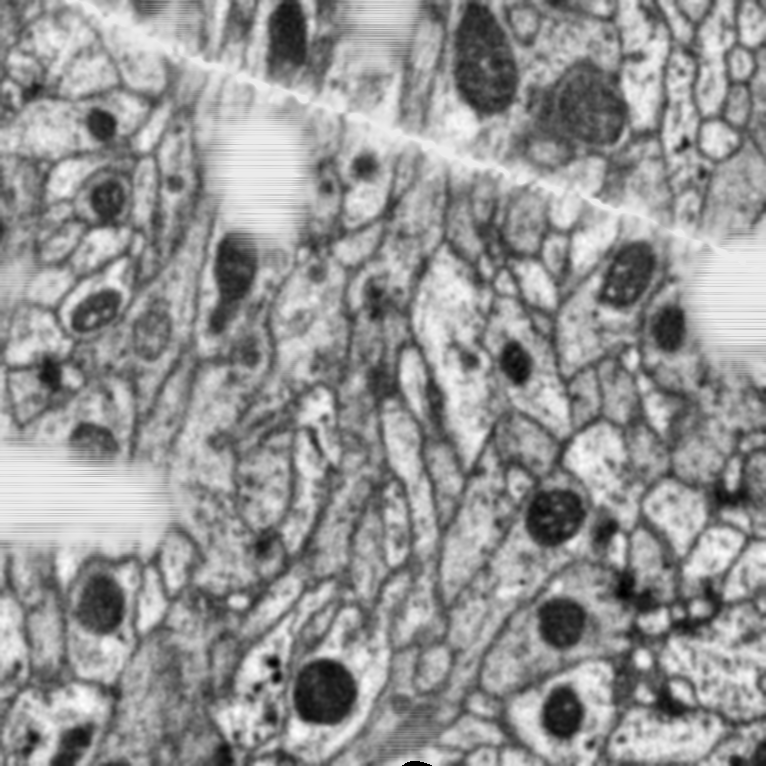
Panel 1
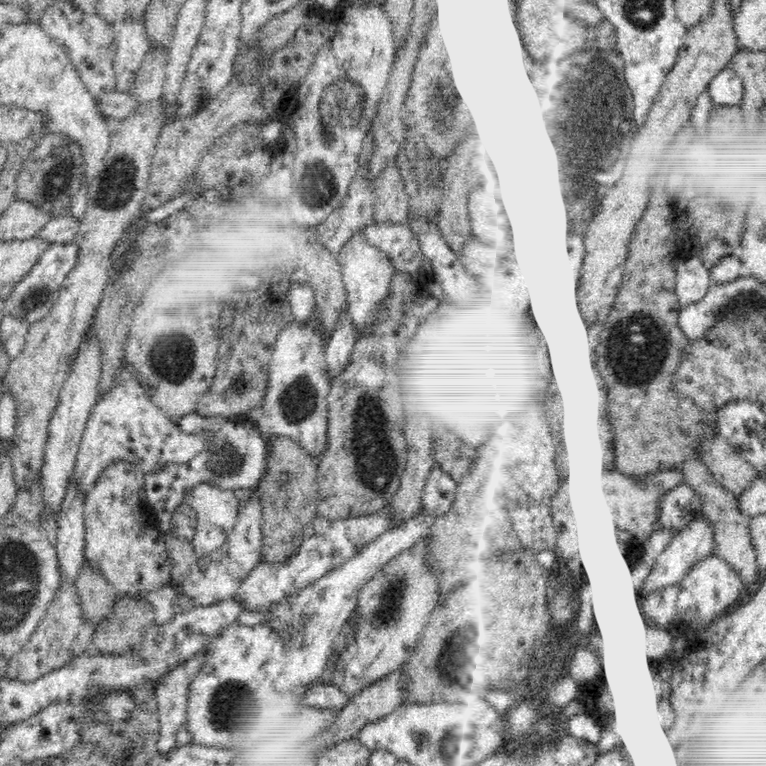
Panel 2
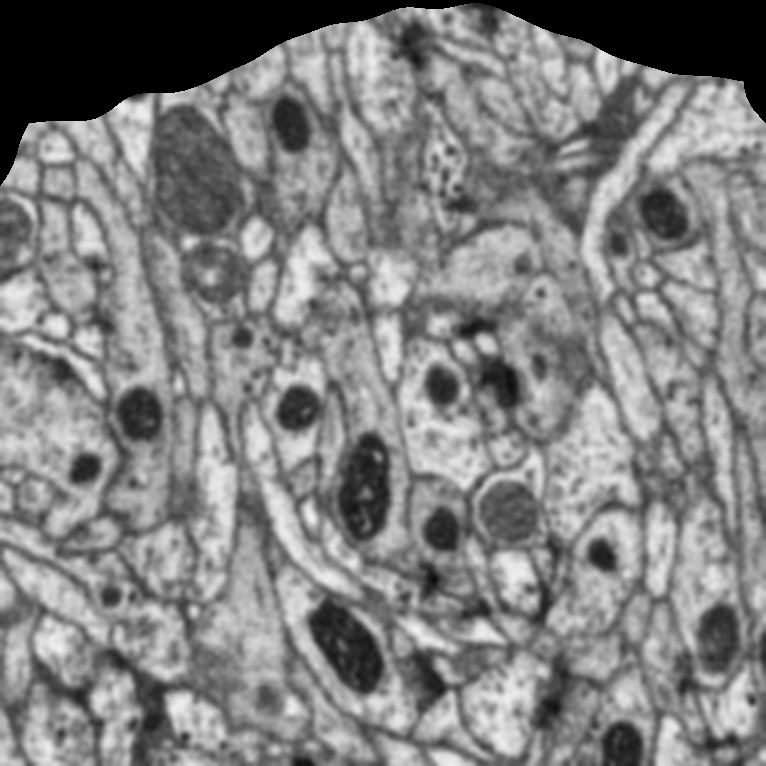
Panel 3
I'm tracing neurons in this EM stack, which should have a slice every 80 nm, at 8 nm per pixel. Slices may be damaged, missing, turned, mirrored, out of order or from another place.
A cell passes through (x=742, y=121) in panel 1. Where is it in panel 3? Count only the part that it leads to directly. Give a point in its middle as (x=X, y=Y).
(x=58, y=183)

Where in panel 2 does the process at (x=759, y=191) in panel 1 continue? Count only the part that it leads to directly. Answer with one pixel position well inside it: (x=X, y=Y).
(x=716, y=219)

